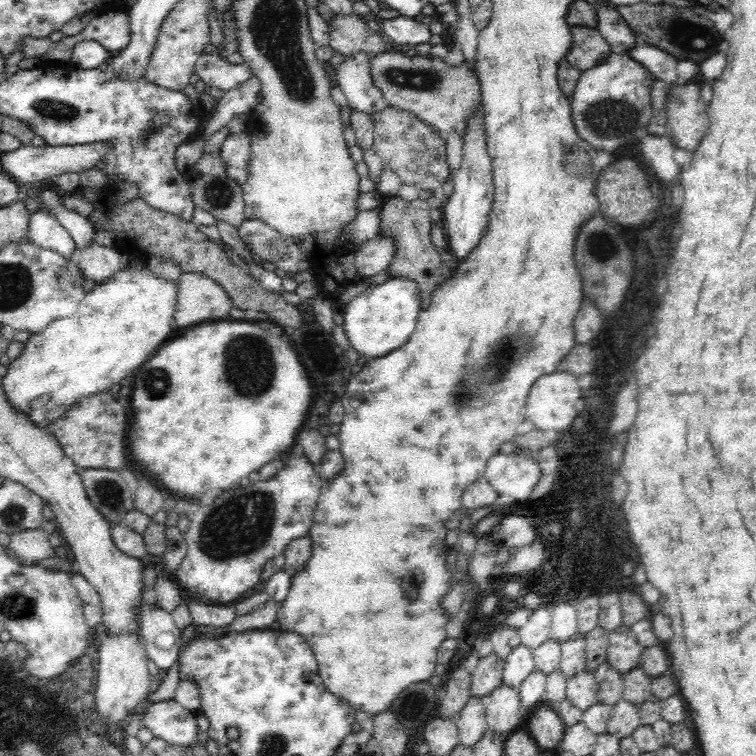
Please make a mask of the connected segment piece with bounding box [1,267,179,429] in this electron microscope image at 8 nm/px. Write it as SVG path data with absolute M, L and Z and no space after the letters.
M121 267L119 271L114 271L104 282L96 284L94 290L85 292L83 301L71 316L54 319L43 331L31 334L20 356L8 364L6 374L1 378L11 405L46 429L49 423L65 413L69 404L85 395L106 392L136 372L170 338L178 290L179 284L154 276L148 268L132 270Z

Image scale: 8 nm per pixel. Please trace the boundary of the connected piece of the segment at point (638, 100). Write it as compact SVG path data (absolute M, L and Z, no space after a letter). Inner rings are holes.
M612 53L606 58L606 62L594 66L590 70L581 71L580 80L574 88L574 94L570 97L577 134L596 150L609 152L640 140L646 135L645 130L653 116L650 92L652 92L652 84L656 80L655 75L639 60L633 59L630 53Z

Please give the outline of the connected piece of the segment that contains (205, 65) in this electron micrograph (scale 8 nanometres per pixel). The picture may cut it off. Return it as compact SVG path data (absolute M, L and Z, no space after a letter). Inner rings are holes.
M214 52L202 53L195 62L194 71L206 86L214 86L222 92L234 88L252 76L251 67L247 63L231 64Z

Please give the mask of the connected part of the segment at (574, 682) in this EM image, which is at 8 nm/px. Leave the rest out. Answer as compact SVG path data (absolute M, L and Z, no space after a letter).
M584 670L574 677L568 678L567 699L582 712L599 702L598 691L599 682L593 672Z

